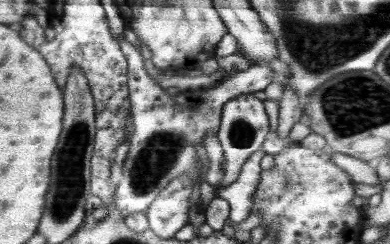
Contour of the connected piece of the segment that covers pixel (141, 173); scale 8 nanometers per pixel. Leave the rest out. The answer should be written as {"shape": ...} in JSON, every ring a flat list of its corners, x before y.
{"shape":[[119,37,117,41,128,62,127,86,133,119,129,150,122,164,122,179,113,200,124,217,149,210,153,200,179,175,191,175,196,184,199,182,198,169,193,166,197,158,195,148,203,146,206,134,218,132,226,103,236,96,264,90,273,80,283,85,290,78,290,65,281,58,275,58,265,64,251,64,245,71,233,69,211,88,167,95,166,85,157,84,144,69,145,59,140,51,124,37]]}

